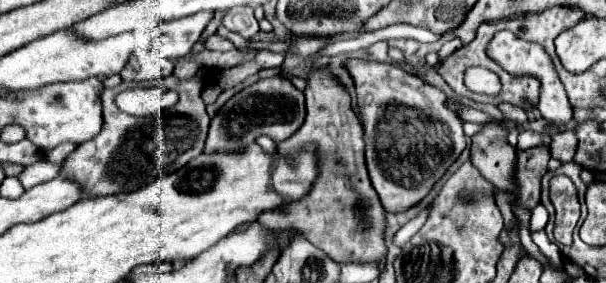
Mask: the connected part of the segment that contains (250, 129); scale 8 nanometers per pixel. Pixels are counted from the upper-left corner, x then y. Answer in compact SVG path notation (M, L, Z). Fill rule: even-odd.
M278 76L264 78L230 98L212 118L206 138L206 150L242 150L242 146L248 146L262 134L270 136L278 144L290 138L302 126L304 116L304 94L294 88L292 82Z

